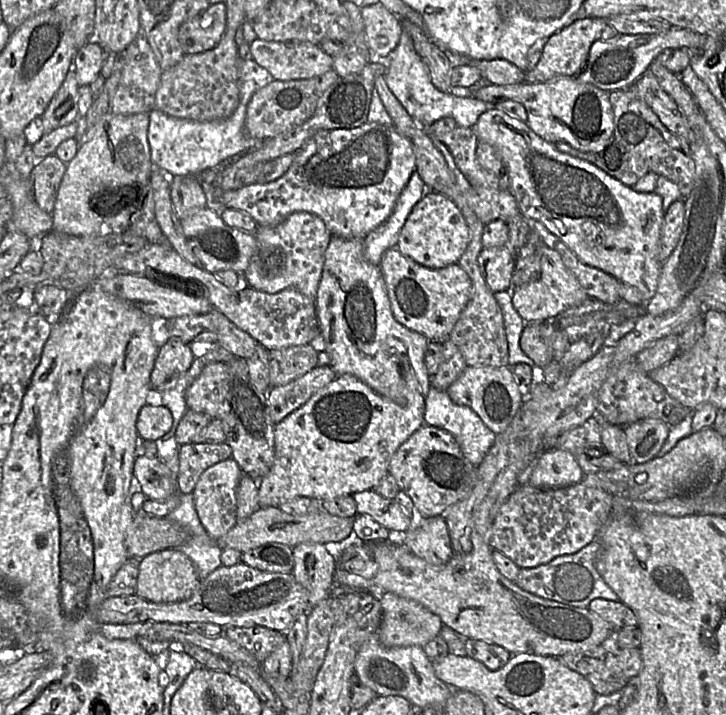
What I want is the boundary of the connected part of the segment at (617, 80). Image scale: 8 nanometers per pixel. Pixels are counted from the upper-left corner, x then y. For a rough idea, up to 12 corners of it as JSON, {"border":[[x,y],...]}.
{"border":[[671,27],[596,41],[575,78],[631,87],[664,50],[701,51],[706,35]]}

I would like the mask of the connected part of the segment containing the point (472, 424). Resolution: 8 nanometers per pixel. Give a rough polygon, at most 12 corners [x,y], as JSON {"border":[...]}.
{"border":[[431,385],[424,422],[453,435],[478,467],[496,434]]}

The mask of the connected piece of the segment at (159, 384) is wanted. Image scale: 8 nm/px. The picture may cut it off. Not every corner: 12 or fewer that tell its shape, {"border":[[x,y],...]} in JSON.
{"border":[[178,337],[158,350],[150,382],[163,391],[190,368],[194,355]]}

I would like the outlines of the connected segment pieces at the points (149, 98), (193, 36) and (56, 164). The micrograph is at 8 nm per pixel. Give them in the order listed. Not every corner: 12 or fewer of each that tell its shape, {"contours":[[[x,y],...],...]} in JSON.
{"contours":[[[141,36],[121,55],[111,101],[120,115],[150,113],[162,73]],[[218,2],[181,24],[184,54],[214,48],[226,28]],[[56,154],[36,160],[31,188],[53,211],[67,163]]]}

